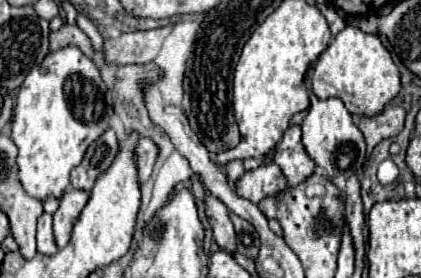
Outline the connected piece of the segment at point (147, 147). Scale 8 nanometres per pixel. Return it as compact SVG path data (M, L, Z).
M139 139L137 147L135 147L135 167L137 167L137 177L139 183L145 183L151 177L153 171L153 163L157 159L157 147L151 139Z

